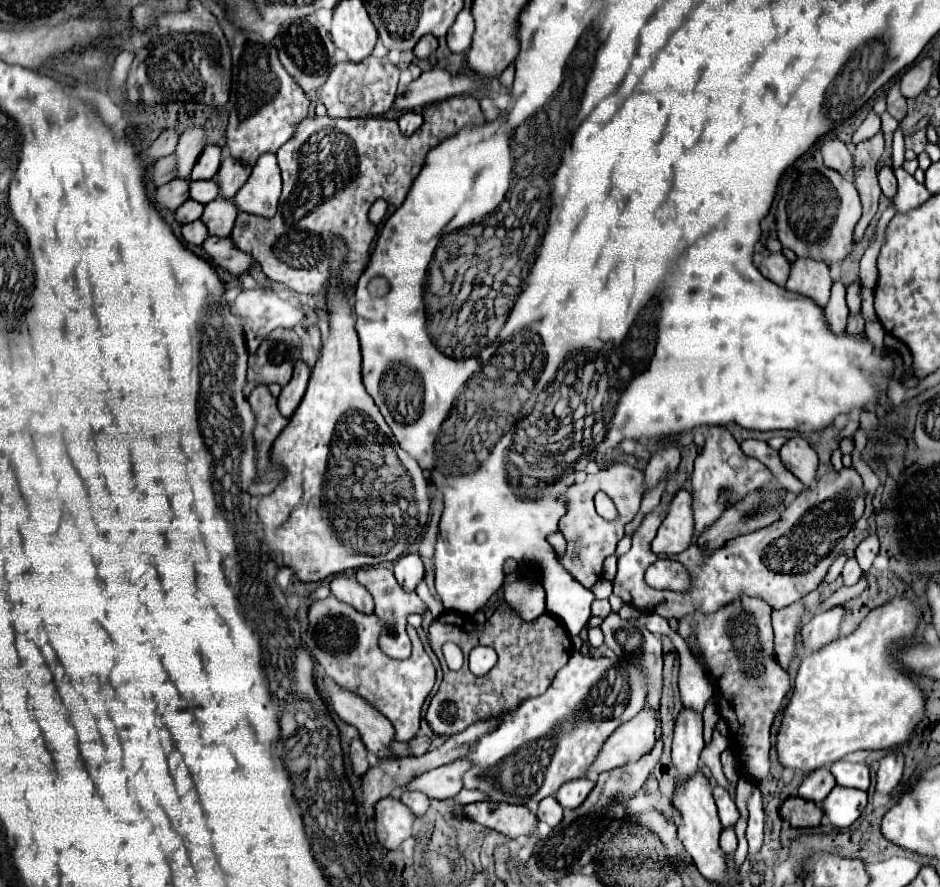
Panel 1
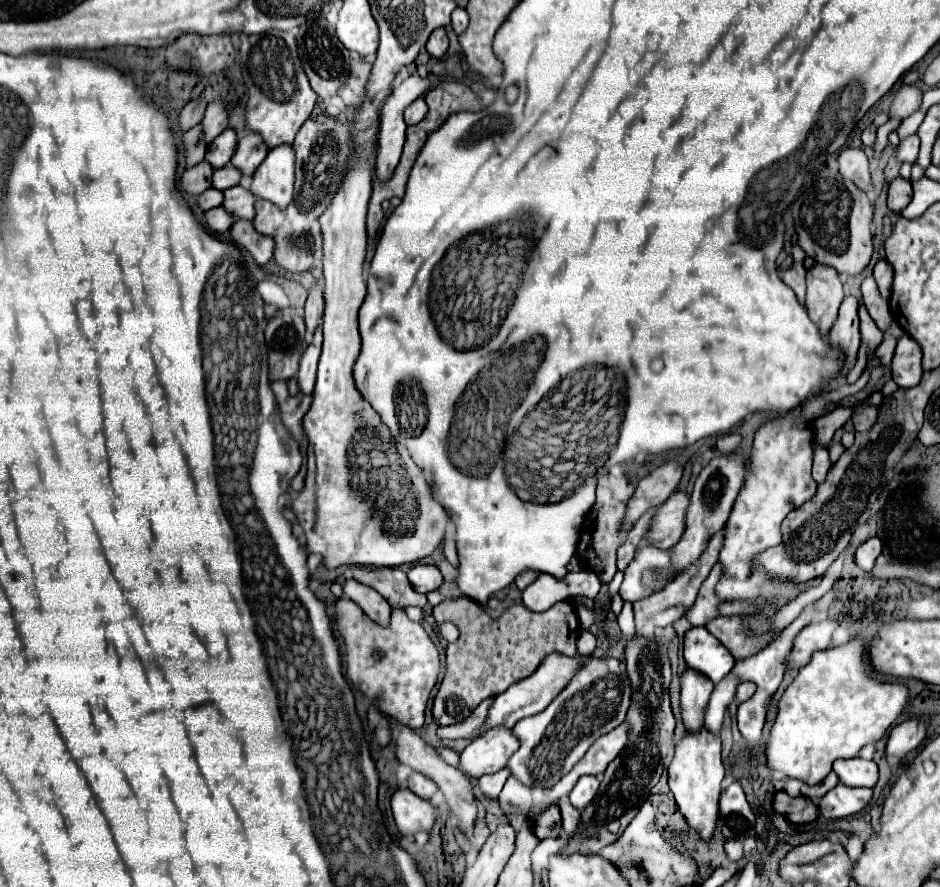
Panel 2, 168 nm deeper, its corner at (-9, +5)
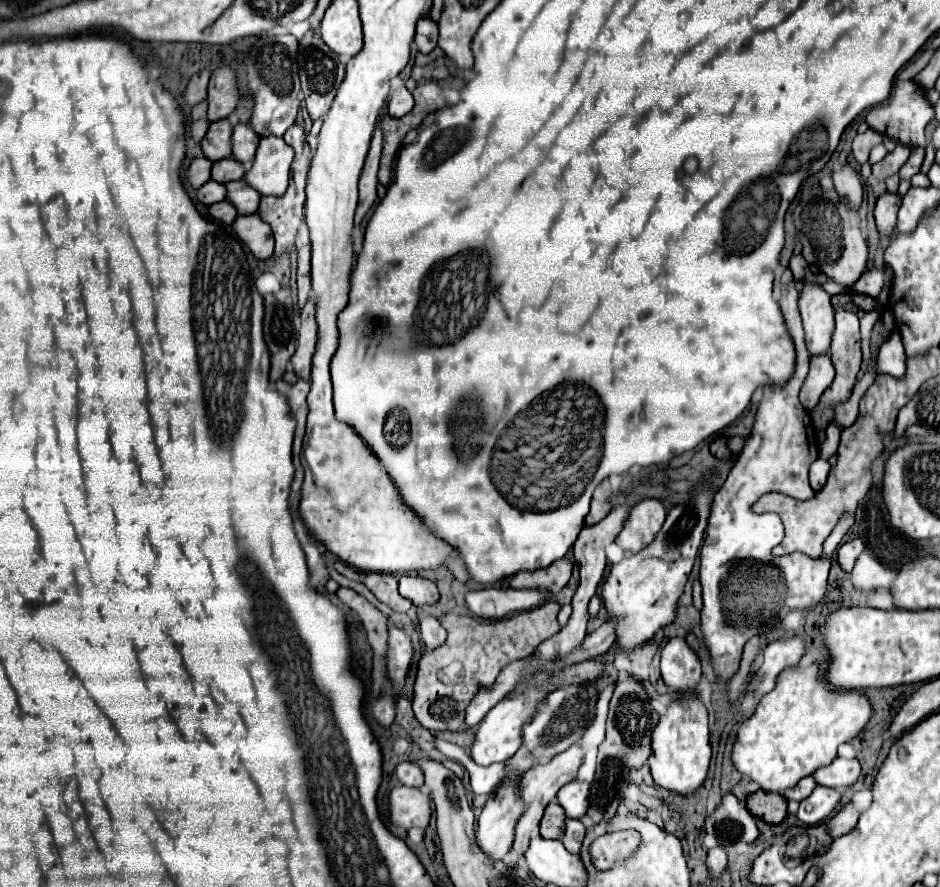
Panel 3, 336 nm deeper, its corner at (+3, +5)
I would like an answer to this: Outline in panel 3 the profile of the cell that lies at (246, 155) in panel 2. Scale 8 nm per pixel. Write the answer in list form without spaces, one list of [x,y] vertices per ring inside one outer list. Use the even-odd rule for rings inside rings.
[[[239,122],[233,130],[233,156],[231,158],[239,160],[239,162],[253,160],[259,140],[261,138],[255,134],[255,130],[249,124]]]

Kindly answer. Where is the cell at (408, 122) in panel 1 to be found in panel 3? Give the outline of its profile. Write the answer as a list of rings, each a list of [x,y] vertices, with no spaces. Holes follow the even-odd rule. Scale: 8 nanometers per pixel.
[[[403,86],[403,88],[397,88],[391,96],[389,96],[389,104],[387,104],[387,112],[393,116],[393,118],[401,118],[405,116],[407,112],[411,112],[413,108],[413,96],[411,92]]]

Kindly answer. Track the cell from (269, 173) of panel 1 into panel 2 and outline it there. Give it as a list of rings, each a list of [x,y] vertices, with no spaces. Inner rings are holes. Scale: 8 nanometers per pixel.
[[[283,144],[273,150],[269,150],[267,158],[261,162],[261,166],[253,174],[251,192],[257,198],[269,200],[279,208],[287,208],[287,204],[293,198],[293,148]]]

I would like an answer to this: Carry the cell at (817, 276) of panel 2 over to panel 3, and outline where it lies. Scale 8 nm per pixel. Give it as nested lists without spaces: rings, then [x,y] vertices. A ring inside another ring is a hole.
[[[805,284],[799,294],[799,312],[803,318],[809,354],[827,354],[835,330],[831,296],[819,284]]]

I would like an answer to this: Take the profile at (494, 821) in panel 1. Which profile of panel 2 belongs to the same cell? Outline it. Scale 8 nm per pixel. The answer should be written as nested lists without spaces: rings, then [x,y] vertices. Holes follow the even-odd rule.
[[[555,804],[539,812],[539,816],[535,816],[535,836],[541,840],[549,836],[557,838],[559,826],[561,826],[561,814],[559,814],[559,808],[555,808]]]

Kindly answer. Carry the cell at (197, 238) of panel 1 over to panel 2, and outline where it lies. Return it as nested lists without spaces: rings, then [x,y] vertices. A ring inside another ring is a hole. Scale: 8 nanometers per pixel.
[[[221,206],[219,208],[211,208],[205,212],[205,222],[207,228],[215,234],[223,234],[229,230],[229,226],[233,224],[233,216],[229,216]]]

